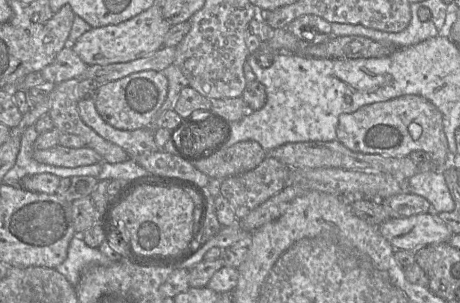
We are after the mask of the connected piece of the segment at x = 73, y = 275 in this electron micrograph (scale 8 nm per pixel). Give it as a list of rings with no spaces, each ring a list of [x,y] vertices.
[[[75,234],[68,246],[67,257],[55,270],[62,274],[74,287],[79,283],[87,266],[108,266],[113,263],[98,248],[91,248]]]

